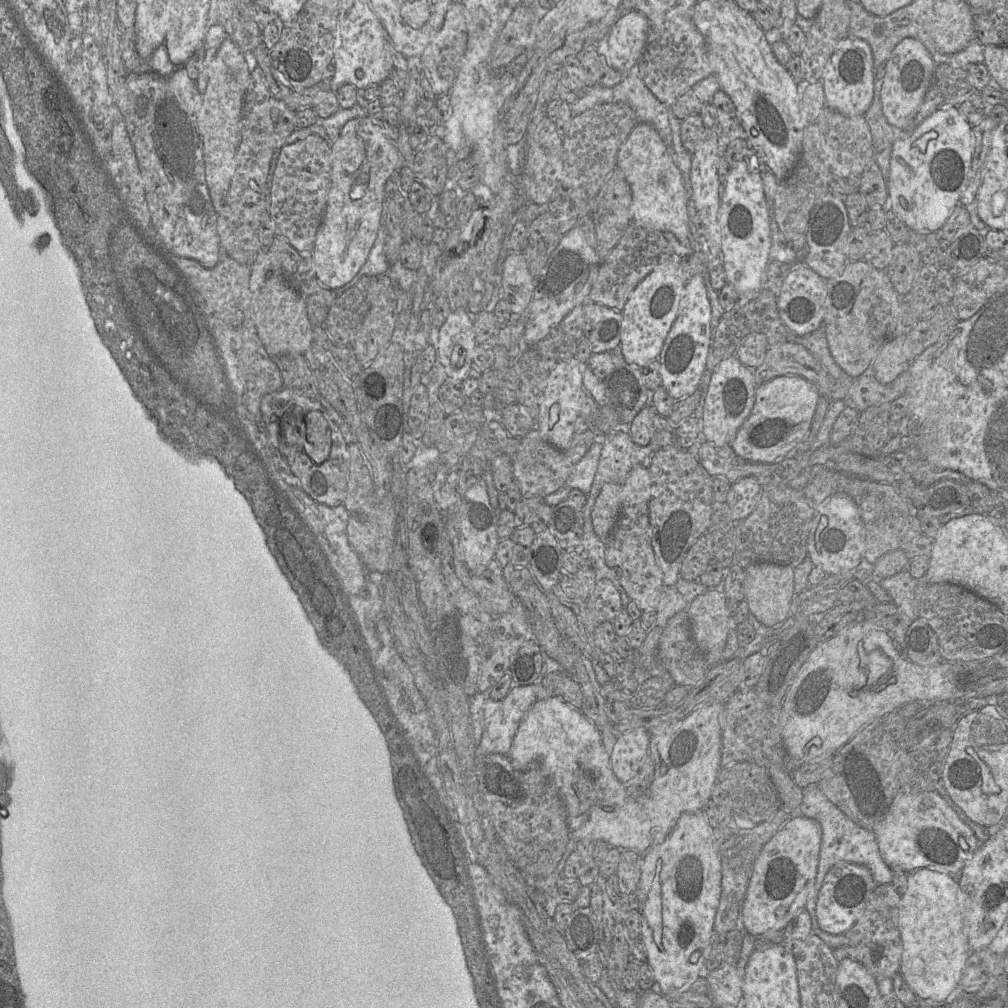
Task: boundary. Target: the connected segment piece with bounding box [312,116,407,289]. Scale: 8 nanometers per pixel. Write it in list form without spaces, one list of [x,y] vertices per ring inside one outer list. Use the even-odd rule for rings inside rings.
[[[369,116],[349,120],[330,147],[330,184],[322,222],[312,251],[312,260],[316,277],[327,287],[336,289],[350,282],[366,262],[382,223],[386,181],[395,170],[399,170],[407,162],[396,142],[387,137],[379,121]]]

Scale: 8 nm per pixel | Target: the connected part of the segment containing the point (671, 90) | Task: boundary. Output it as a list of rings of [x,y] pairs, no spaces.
[[[676,5],[651,23],[636,68],[652,94],[669,108],[683,93],[712,75],[706,41],[685,7]]]

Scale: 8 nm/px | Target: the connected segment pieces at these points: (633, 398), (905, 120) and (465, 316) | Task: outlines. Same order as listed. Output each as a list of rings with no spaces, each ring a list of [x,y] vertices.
[[[620,347],[593,353],[583,365],[583,384],[586,392],[599,407],[611,407],[619,415],[623,426],[628,426],[637,414],[650,404],[650,391],[644,384],[642,368],[628,364]]]
[[[914,38],[901,40],[885,64],[880,98],[882,111],[887,122],[897,129],[906,129],[913,121],[925,92],[931,82],[936,63],[930,52]]]
[[[467,309],[452,310],[444,324],[431,332],[431,345],[437,350],[437,361],[440,362],[451,380],[463,381],[473,367],[474,351],[477,347],[473,327],[473,316]]]

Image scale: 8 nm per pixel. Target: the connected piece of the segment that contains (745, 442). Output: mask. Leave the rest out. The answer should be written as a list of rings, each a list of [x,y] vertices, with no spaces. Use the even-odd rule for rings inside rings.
[[[798,375],[773,378],[757,386],[753,409],[731,447],[743,459],[773,463],[790,456],[808,433],[819,400],[817,386]]]

